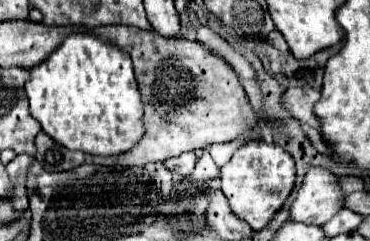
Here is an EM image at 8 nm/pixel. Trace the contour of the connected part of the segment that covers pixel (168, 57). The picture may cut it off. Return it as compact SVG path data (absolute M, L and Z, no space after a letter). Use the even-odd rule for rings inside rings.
M107 25L107 27L97 27L93 31L103 35L103 39L107 39L107 41L111 39L111 43L119 45L121 49L125 49L131 55L133 67L135 67L135 79L139 83L143 111L145 111L143 113L143 125L145 125L143 139L131 151L125 151L125 153L107 157L107 159L95 157L97 161L101 161L101 165L145 167L149 163L177 157L183 151L197 151L197 149L203 149L213 143L229 143L229 141L241 137L243 133L251 133L251 139L261 139L263 123L271 129L285 127L285 123L281 119L265 119L261 111L253 109L253 105L249 103L249 97L247 97L241 81L237 79L237 73L231 69L231 65L223 57L205 49L199 41L189 41L189 39L181 39L181 37L163 37L155 31L143 31L143 29L125 27L125 25ZM159 69L161 69L161 85L155 85Z

